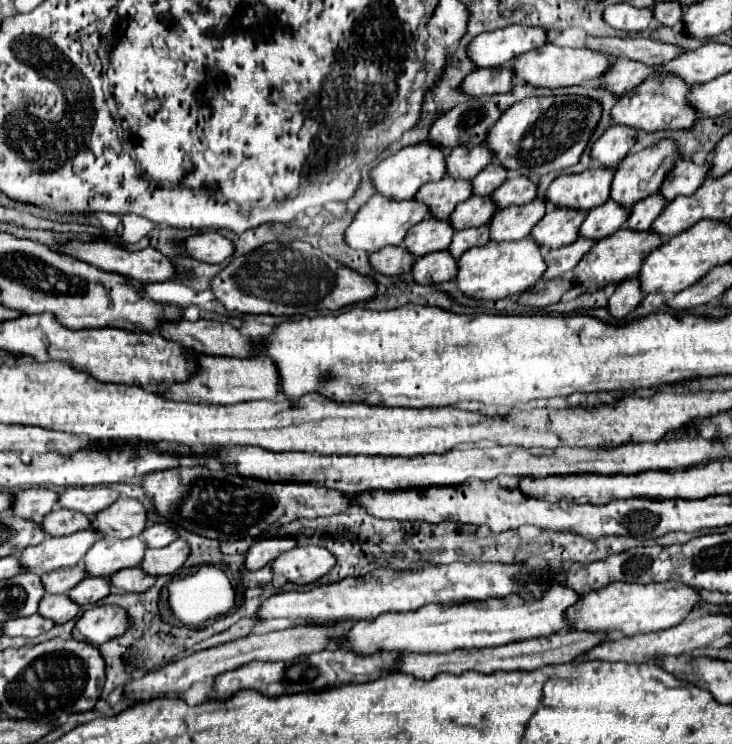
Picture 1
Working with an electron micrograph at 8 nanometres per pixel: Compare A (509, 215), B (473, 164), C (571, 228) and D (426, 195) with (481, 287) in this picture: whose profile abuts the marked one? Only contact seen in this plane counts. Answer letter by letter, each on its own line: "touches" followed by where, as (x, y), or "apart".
A: touches (508, 241)
B: apart
C: touches (536, 243)
D: apart

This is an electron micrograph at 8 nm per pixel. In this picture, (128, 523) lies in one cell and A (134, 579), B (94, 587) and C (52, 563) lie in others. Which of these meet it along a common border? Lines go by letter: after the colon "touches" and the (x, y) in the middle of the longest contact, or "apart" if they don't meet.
A: apart
B: apart
C: touches (95, 532)

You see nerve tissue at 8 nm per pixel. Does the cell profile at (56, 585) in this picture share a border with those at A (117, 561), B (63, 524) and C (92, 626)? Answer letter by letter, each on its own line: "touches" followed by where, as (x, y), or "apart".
A: touches (84, 569)
B: apart
C: apart

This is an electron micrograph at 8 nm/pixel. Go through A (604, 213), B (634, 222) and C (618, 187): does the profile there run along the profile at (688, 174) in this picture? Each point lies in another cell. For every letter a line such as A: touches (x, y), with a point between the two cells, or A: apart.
A: apart
B: touches (663, 197)
C: touches (668, 174)

